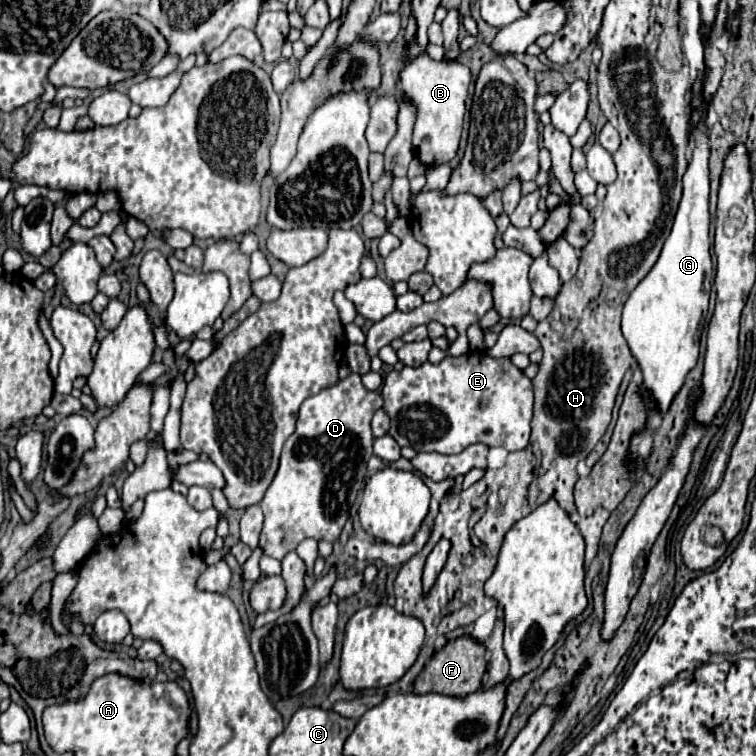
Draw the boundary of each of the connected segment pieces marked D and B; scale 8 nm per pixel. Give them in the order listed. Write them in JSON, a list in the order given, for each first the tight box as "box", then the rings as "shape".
[{"box":[259,374,383,560],"shape":[[[351,374],[345,380],[339,380],[335,386],[321,390],[315,396],[309,396],[299,410],[299,420],[295,432],[287,438],[279,470],[267,488],[263,502],[259,502],[265,524],[259,538],[259,548],[265,556],[283,560],[283,556],[297,548],[297,544],[305,538],[335,542],[349,518],[349,508],[355,504],[359,490],[367,478],[367,462],[373,456],[373,432],[371,418],[383,406],[383,398],[379,392],[371,392],[363,386],[359,374]]]},{"box":[399,54,471,166],"shape":[[[419,54],[407,62],[399,74],[399,90],[417,106],[417,122],[413,128],[413,148],[425,166],[447,164],[455,158],[463,130],[465,98],[471,72],[461,62],[435,62],[427,54]]]}]

